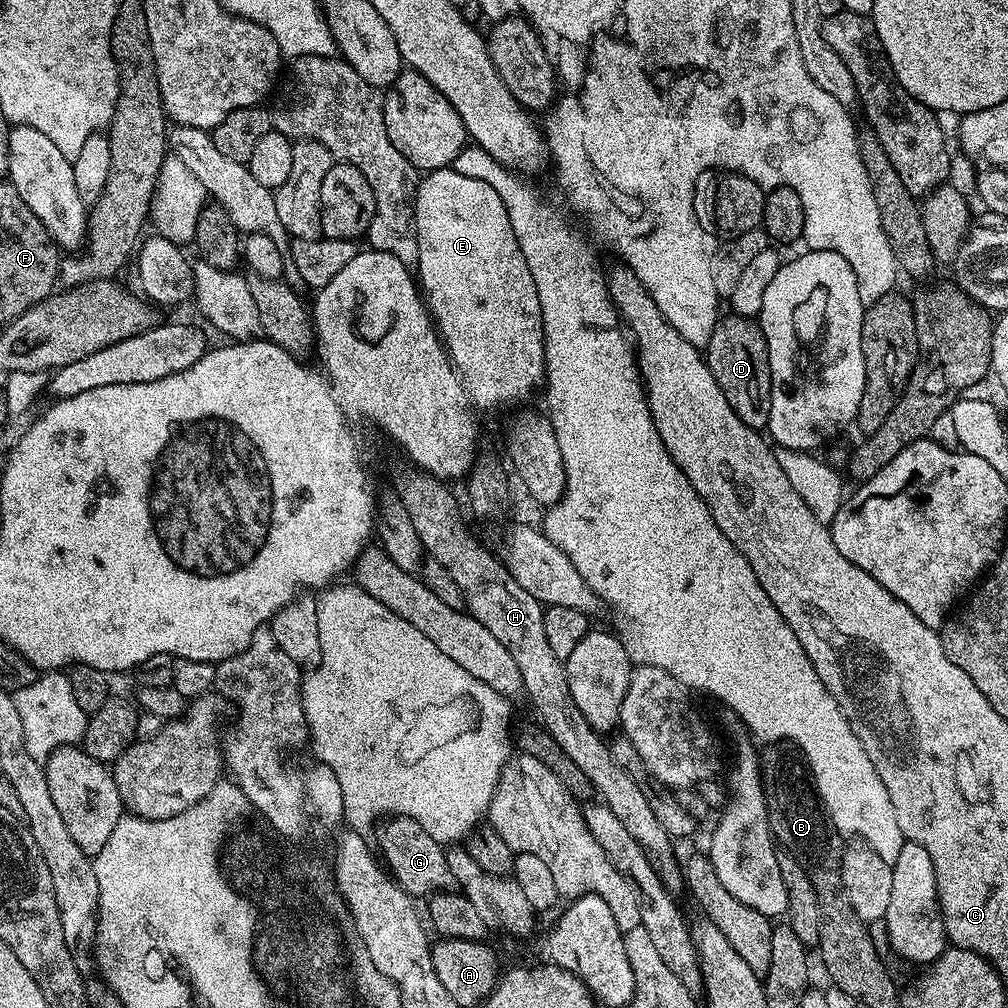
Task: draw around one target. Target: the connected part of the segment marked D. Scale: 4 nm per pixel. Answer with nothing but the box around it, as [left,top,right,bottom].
[706,314,772,430]

